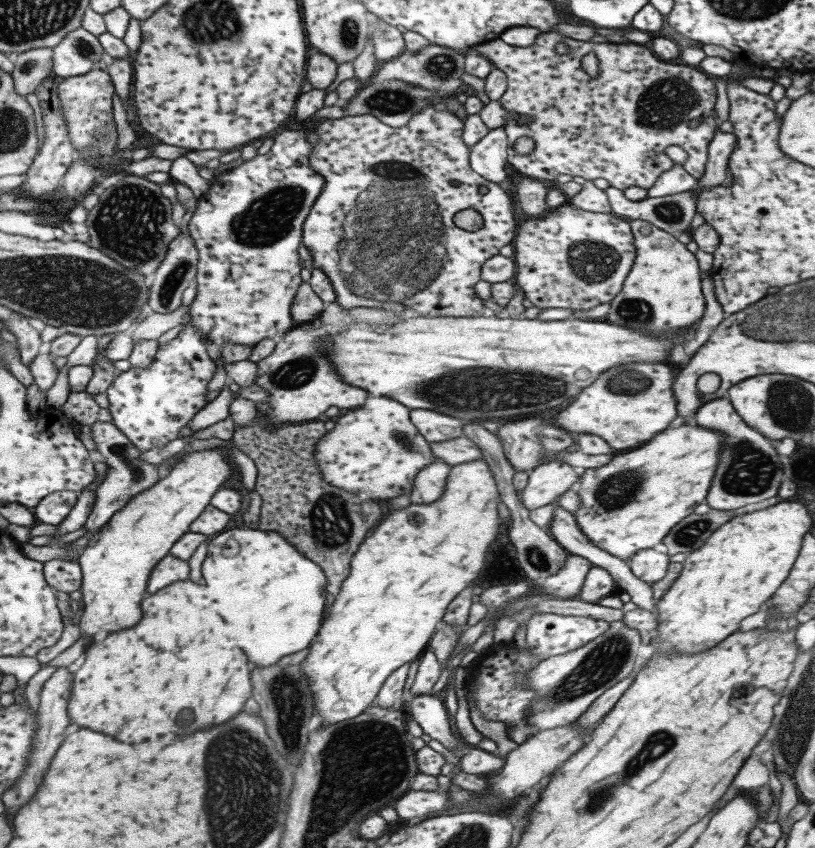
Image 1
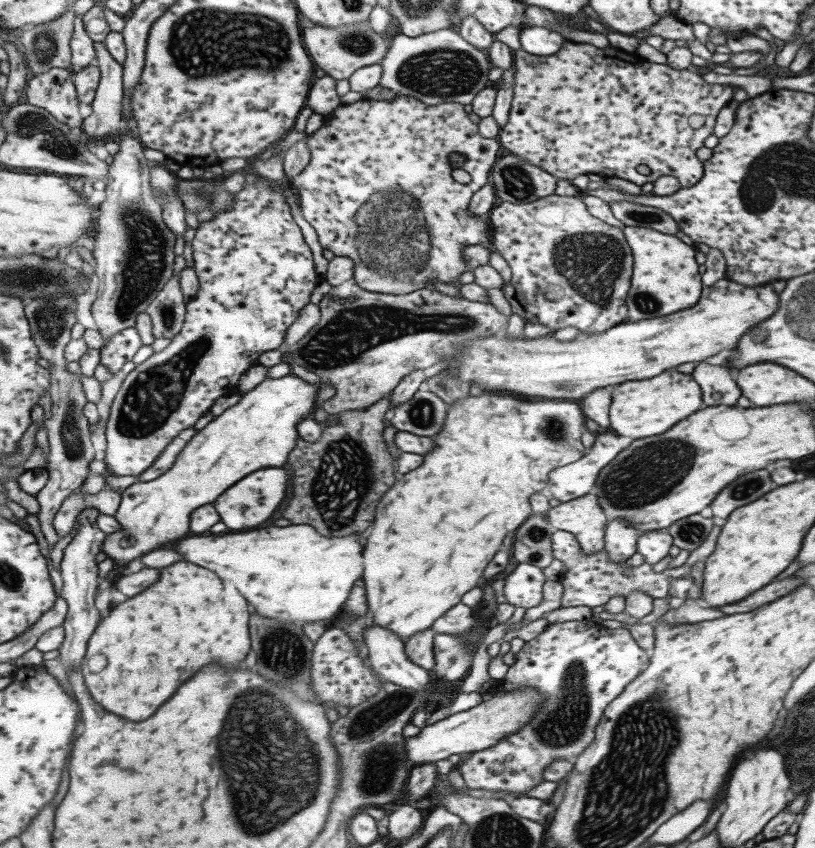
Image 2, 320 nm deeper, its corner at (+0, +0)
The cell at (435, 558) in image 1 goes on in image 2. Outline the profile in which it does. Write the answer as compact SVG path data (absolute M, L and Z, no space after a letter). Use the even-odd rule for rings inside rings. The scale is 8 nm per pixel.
M481 392L477 396L465 396L455 400L447 407L444 418L443 428L432 437L433 450L423 456L423 462L417 468L406 472L403 476L397 476L399 480L379 500L379 508L375 510L371 532L365 540L367 544L365 544L363 558L365 558L367 568L363 572L363 580L360 580L360 589L366 592L367 610L372 616L373 624L391 629L391 632L394 632L403 642L409 639L408 636L429 628L438 616L459 603L461 596L467 590L477 586L482 578L482 572L486 570L485 566L488 566L487 562L499 550L505 534L515 530L519 524L523 524L523 521L530 515L529 497L534 493L545 492L548 474L554 468L572 464L588 452L581 446L581 440L579 440L581 430L584 430L584 418L579 403L574 401L523 400L523 398L503 394L503 392Z

